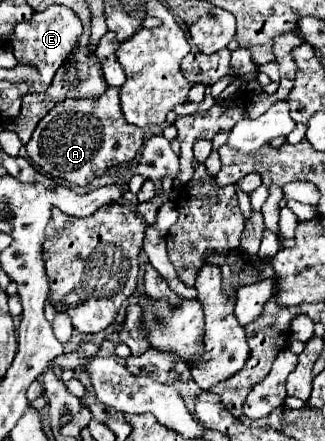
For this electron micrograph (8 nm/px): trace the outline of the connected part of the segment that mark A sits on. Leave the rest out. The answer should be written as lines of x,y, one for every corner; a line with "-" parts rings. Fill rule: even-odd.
109,87
99,99
65,99
61,103
57,103
37,125
37,129
33,131
31,141
25,145
29,159
33,159
33,163
43,171
49,173
53,177
61,177
67,179
75,185
87,185
91,179
103,175
103,171
107,167
115,167
115,165
123,165
127,161
131,161
139,147
143,145
143,129
135,127
135,125
127,125
121,109
119,109
119,89

